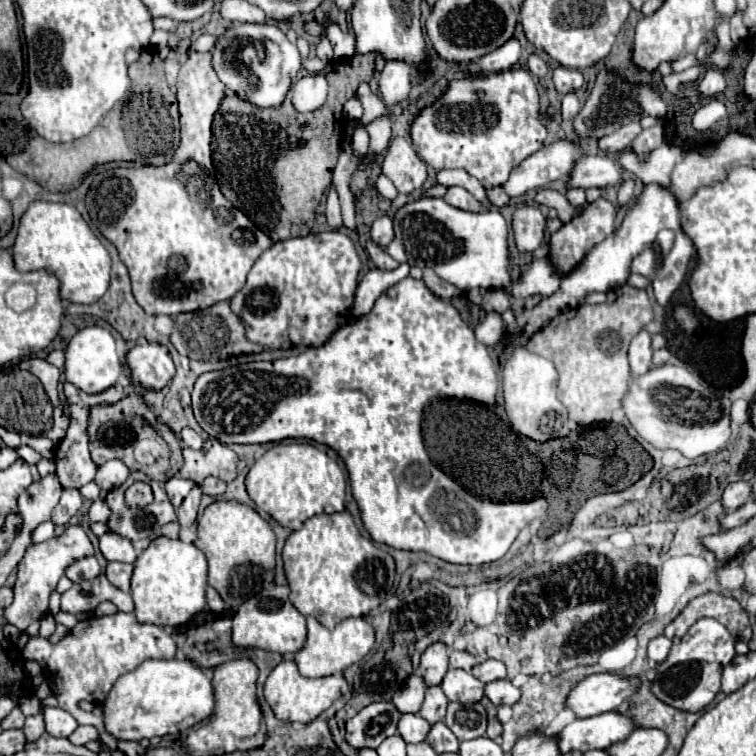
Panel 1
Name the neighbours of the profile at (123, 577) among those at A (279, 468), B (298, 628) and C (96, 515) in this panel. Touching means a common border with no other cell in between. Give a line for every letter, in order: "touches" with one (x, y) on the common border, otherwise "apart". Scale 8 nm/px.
A: apart
B: apart
C: apart

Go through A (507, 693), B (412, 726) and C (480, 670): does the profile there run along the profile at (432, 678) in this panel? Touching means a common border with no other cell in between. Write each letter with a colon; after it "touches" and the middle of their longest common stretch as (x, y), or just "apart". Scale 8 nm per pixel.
A: apart
B: apart
C: apart

